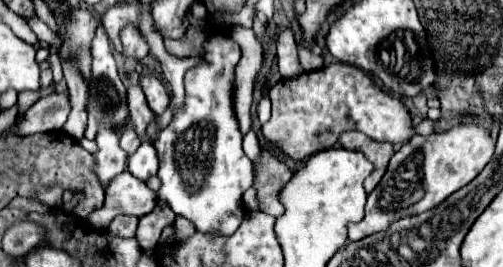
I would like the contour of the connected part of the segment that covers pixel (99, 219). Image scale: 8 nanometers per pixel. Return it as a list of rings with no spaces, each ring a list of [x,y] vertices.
[[[122,172],[110,180],[110,186],[104,190],[104,206],[94,210],[86,220],[98,228],[106,230],[114,216],[128,214],[128,216],[144,216],[152,212],[156,206],[156,194],[130,172]]]

